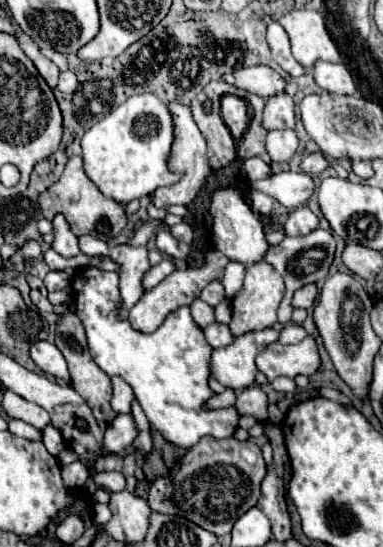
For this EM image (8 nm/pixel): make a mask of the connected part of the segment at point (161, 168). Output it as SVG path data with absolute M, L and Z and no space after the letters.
M136 94L130 96L124 104L112 110L106 118L96 122L82 136L82 158L86 176L98 186L98 190L120 204L126 204L134 198L150 196L160 186L170 186L178 180L176 174L168 172L168 148L172 146L172 116L168 116L166 104L154 94Z

